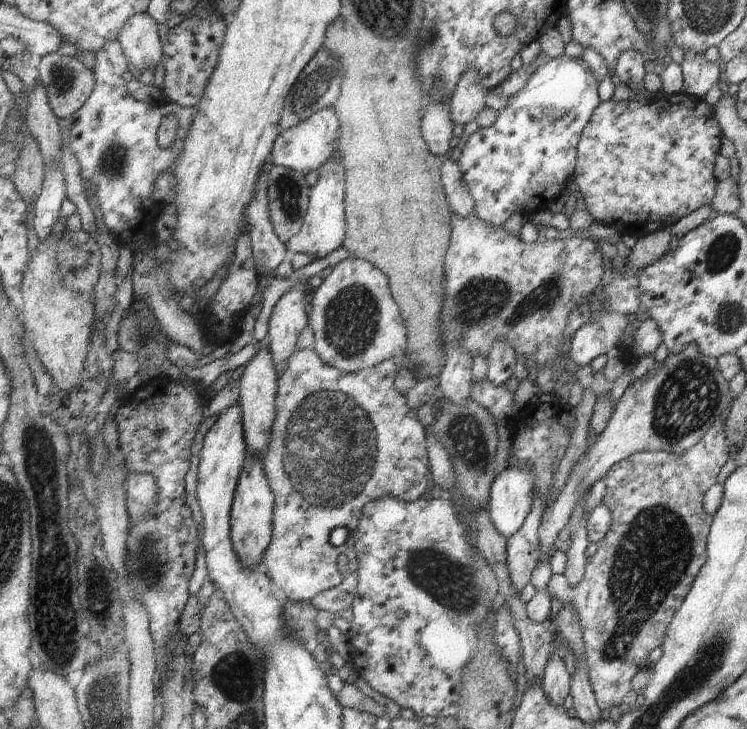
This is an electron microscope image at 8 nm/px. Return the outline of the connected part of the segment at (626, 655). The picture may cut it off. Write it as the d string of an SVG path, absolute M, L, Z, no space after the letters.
M717 420L713 426L705 432L705 436L701 436L701 440L699 440L695 446L691 446L689 450L685 450L681 456L661 451L633 453L631 456L613 464L604 476L603 482L605 482L605 493L599 504L609 509L611 516L609 530L605 532L605 536L603 536L601 540L598 540L598 548L593 556L586 557L584 572L581 576L581 580L579 580L573 587L573 598L571 598L570 602L571 606L575 609L575 612L577 612L584 648L584 664L586 665L588 672L590 687L594 692L596 705L600 710L607 710L607 708L609 710L613 704L619 705L622 703L623 696L629 692L629 681L631 680L631 677L639 672L639 670L645 668L645 659L649 652L651 652L653 648L661 646L664 637L663 634L665 634L665 630L667 630L667 624L669 624L669 621L673 618L675 610L681 606L681 600L683 600L683 596L687 594L687 590L689 590L689 586L691 586L691 578L695 578L697 570L699 570L701 564L705 562L706 538L712 521L712 515L707 514L707 512L703 510L702 500L705 492L716 483L715 476L717 476L719 468L727 462L727 458L730 455L723 440L724 428L723 425L719 423L719 420Z

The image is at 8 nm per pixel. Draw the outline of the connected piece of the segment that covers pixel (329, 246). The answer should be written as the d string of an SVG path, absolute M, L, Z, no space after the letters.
M337 151L319 170L320 175L316 185L310 191L310 203L305 216L305 224L301 232L294 236L287 246L289 258L296 253L305 254L315 261L338 248L344 247L347 226L346 226L346 182L345 168L341 166L341 154Z

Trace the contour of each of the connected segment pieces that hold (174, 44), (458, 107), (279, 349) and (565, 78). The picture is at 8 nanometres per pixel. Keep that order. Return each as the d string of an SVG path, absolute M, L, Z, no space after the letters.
M211 14L206 18L187 16L184 21L169 30L162 60L165 70L162 93L168 102L195 108L203 100L209 79L219 64L219 52L225 42L225 32L227 25L221 14Z
M476 69L465 70L451 99L453 122L461 124L461 126L473 122L485 108L487 93L487 89L480 82L478 71Z
M298 282L284 294L272 309L268 320L267 333L271 340L268 347L275 362L279 378L285 376L289 360L297 349L301 332L307 328L307 286L308 282Z
M563 54L547 59L529 78L525 87L507 101L496 121L488 128L478 129L467 140L458 164L469 191L475 200L475 215L491 227L503 227L508 218L518 213L532 216L548 210L565 190L568 177L576 166L576 145L592 113L599 105L595 92L598 82L582 58L568 58Z

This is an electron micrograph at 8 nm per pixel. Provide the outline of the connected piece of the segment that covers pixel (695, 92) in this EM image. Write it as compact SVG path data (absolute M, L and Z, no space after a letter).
M686 49L680 64L682 93L701 99L713 84L719 81L719 70L715 63L704 58L703 53Z

